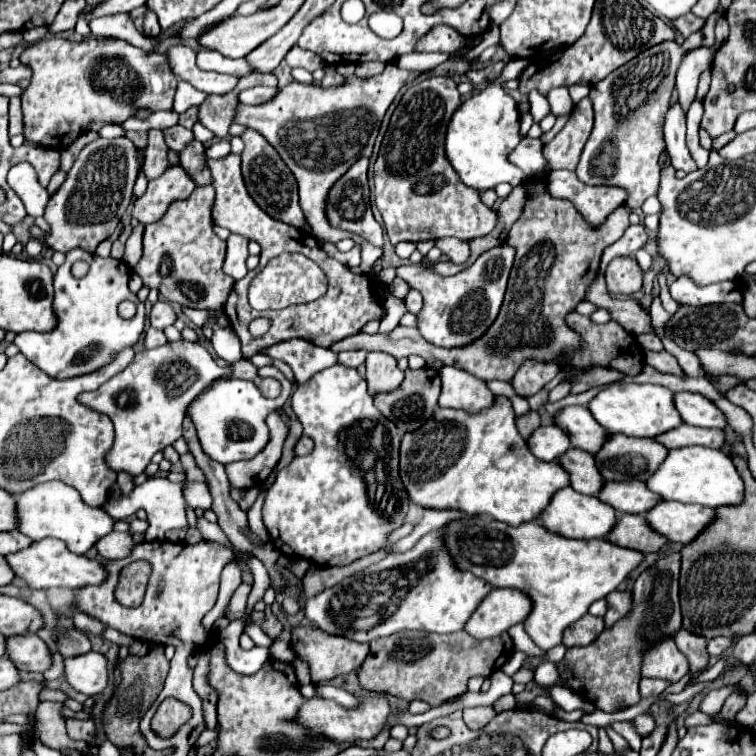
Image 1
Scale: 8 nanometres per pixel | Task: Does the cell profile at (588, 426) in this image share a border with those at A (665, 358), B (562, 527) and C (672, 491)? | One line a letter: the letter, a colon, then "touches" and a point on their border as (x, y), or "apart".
A: apart
B: apart
C: apart

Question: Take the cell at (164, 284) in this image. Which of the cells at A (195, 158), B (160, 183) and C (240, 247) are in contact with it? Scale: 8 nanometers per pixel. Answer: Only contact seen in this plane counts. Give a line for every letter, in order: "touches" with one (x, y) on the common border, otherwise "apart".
A: touches (204, 185)
B: touches (169, 205)
C: touches (223, 263)

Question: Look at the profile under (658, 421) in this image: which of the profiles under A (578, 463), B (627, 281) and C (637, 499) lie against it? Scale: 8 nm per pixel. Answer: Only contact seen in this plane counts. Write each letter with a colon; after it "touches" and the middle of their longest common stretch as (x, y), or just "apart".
A: apart
B: apart
C: apart

